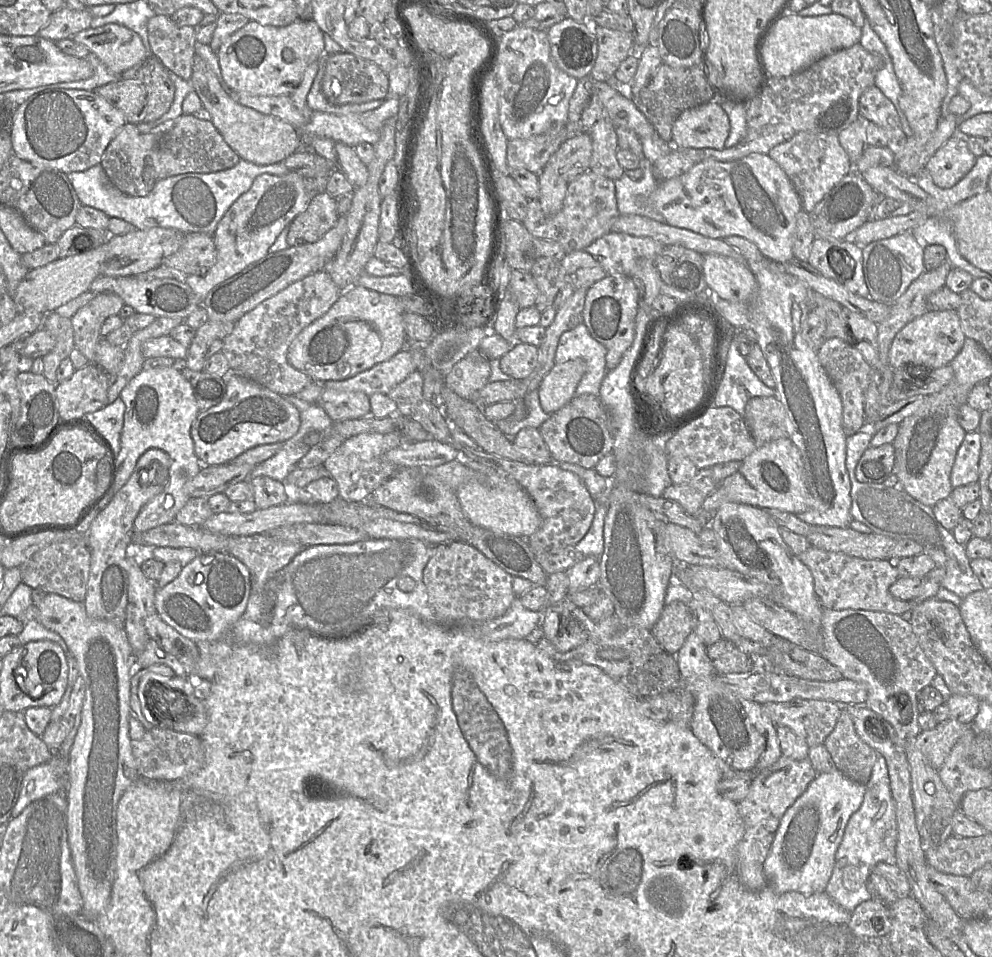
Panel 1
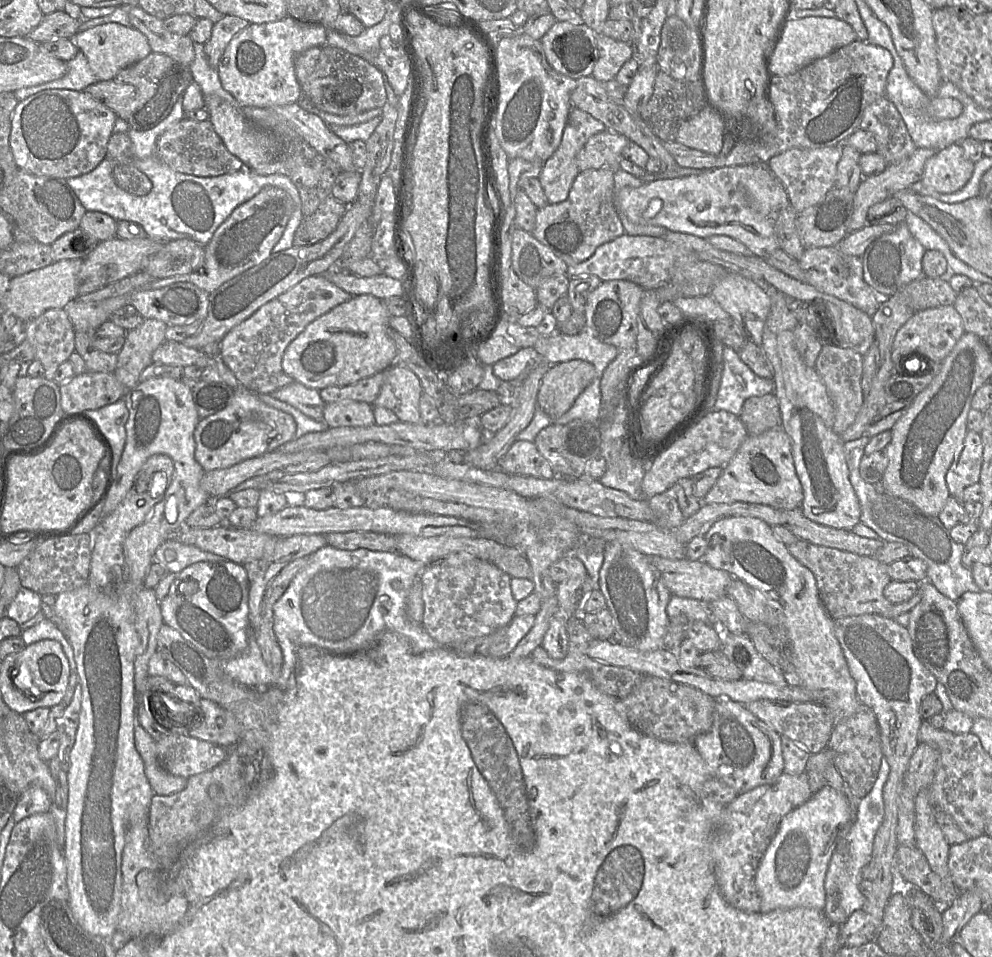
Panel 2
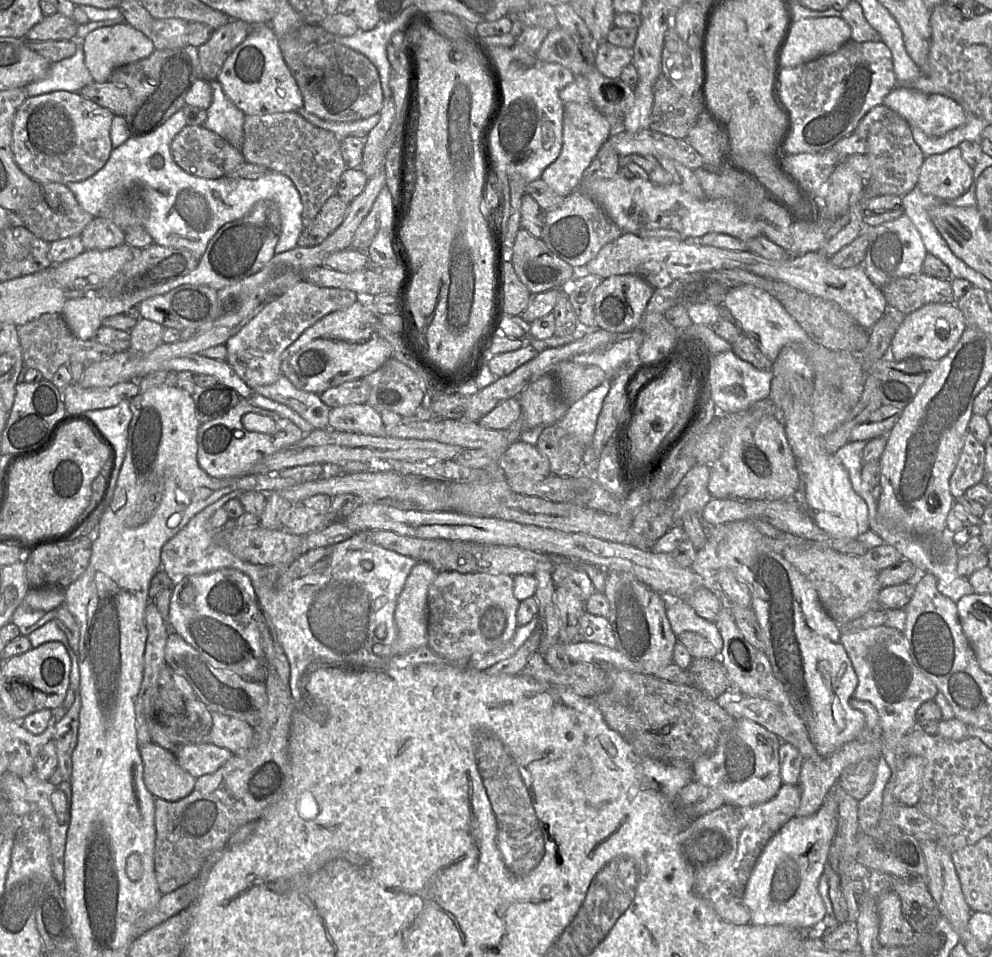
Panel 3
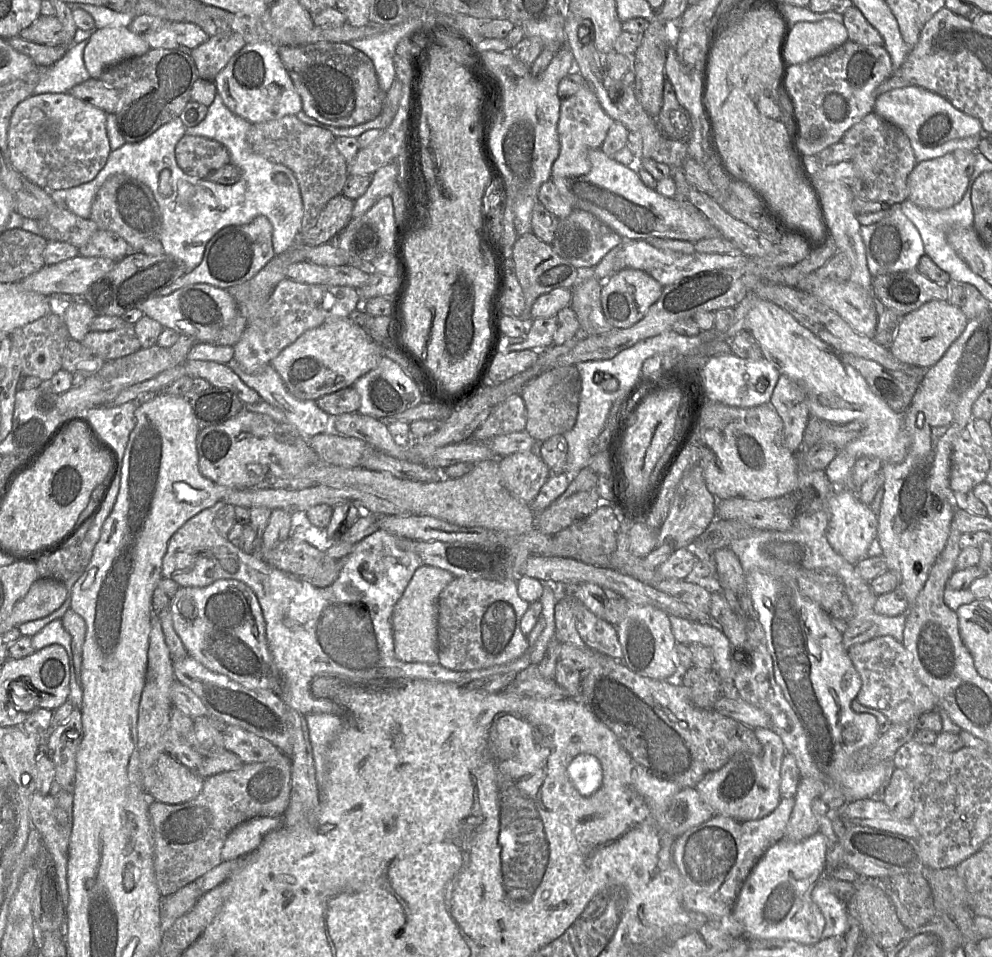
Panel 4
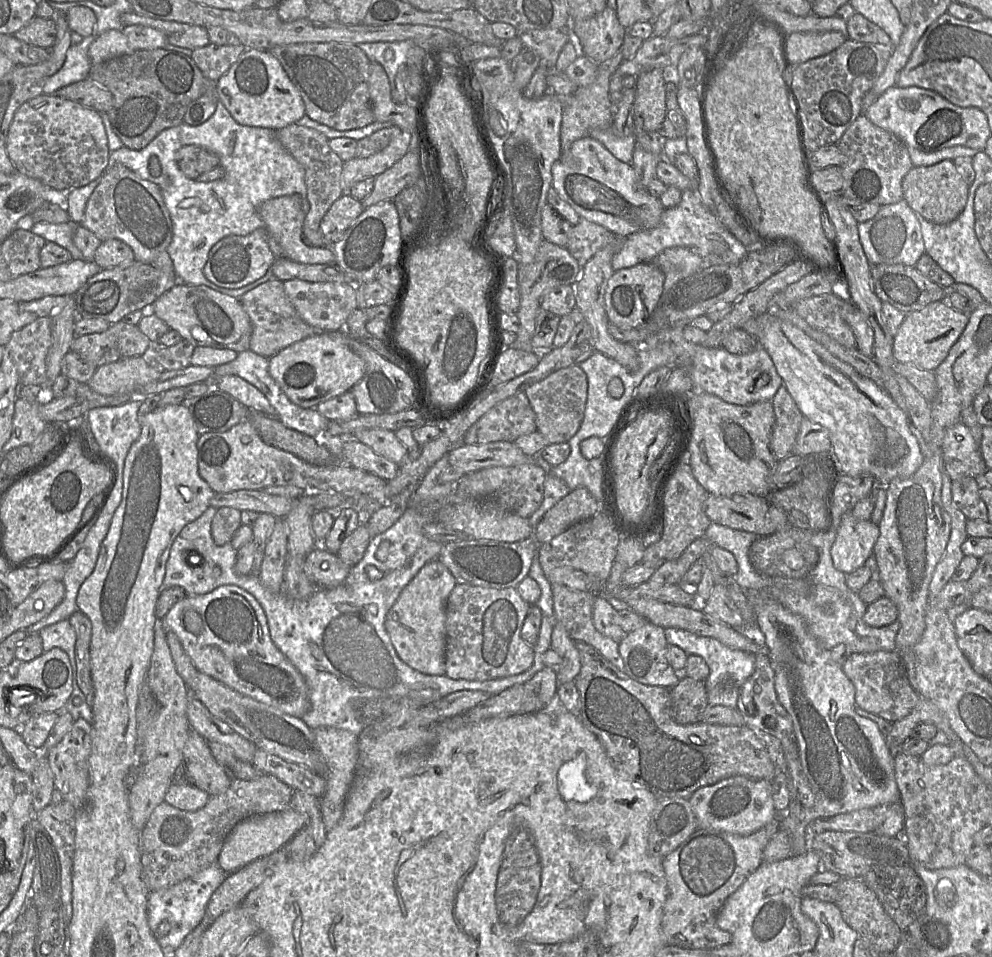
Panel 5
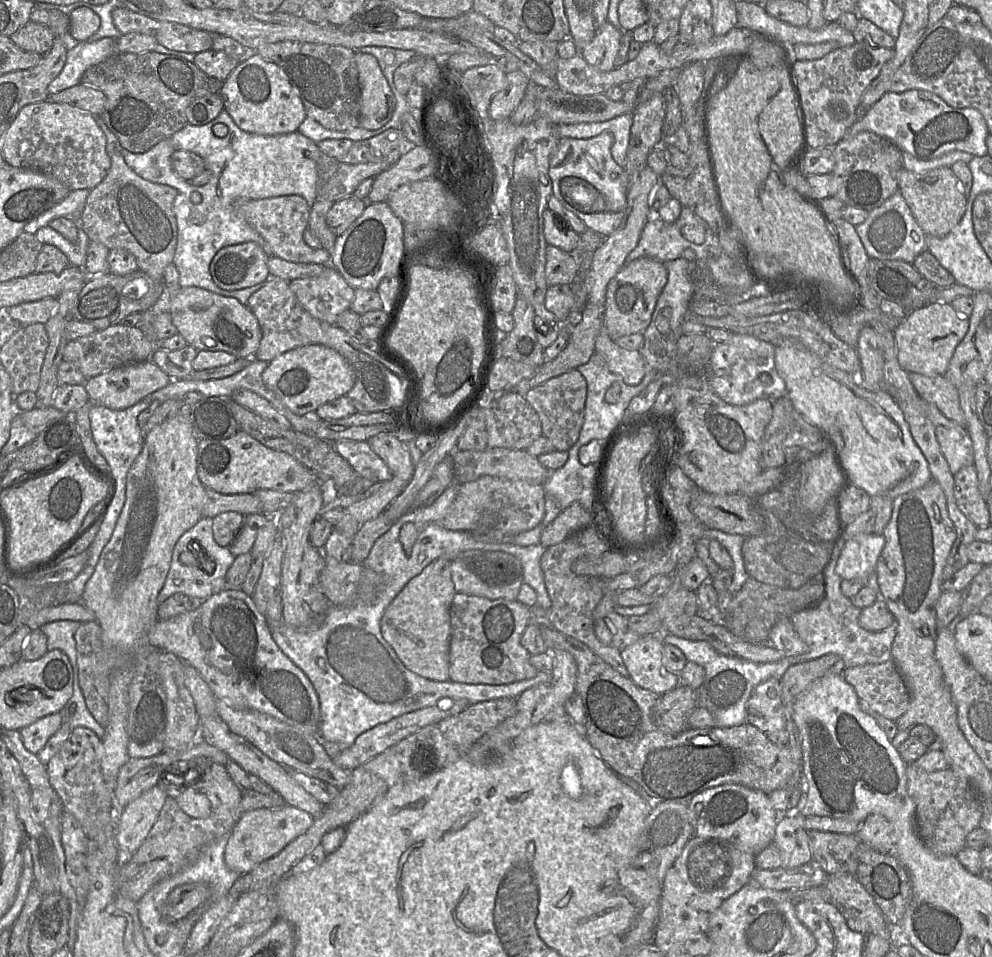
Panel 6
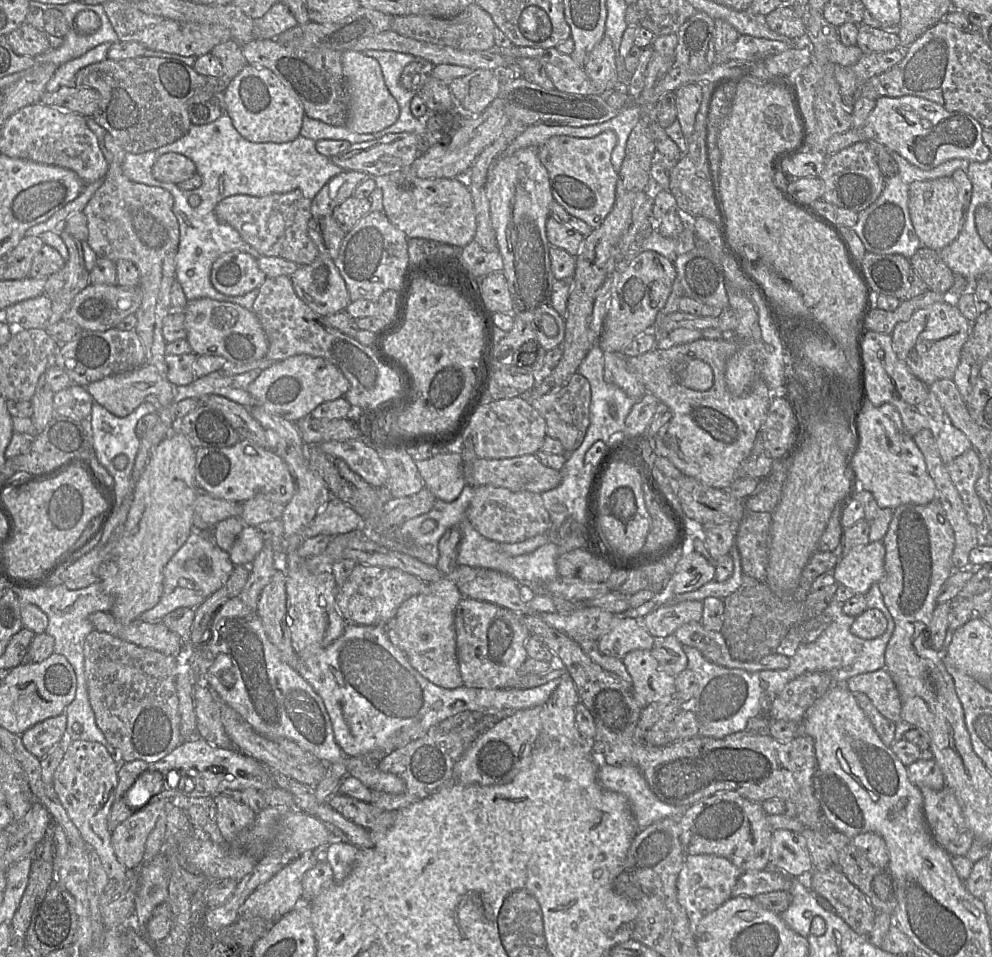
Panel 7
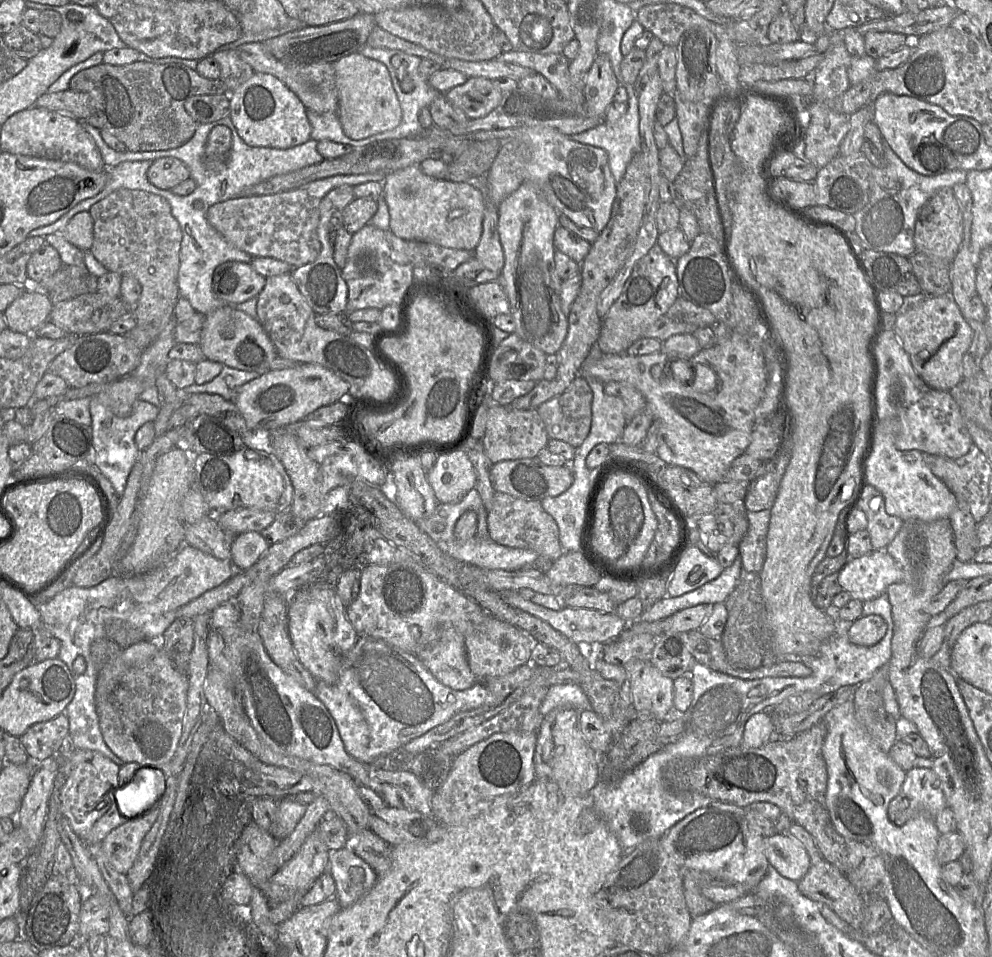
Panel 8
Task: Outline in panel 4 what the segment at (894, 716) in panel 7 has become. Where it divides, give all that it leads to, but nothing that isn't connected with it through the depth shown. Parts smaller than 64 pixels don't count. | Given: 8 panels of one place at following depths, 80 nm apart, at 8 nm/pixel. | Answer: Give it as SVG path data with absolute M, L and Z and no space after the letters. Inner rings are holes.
M881 636L854 644L847 652L861 678L861 688L855 699L863 706L881 712L892 725L938 708L933 693L917 677L911 655L902 642L891 636Z

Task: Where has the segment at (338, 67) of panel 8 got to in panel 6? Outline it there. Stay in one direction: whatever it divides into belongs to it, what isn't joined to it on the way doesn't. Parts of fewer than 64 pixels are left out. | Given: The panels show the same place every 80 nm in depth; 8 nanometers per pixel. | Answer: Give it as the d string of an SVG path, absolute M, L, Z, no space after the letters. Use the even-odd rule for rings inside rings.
M356 51L354 60L360 84L359 126L366 130L377 130L391 120L396 101L373 55Z

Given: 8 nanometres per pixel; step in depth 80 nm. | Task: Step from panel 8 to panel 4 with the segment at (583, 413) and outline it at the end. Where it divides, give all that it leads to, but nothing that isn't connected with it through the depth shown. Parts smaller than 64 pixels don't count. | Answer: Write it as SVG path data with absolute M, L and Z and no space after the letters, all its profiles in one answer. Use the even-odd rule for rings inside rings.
M575 365L547 370L527 383L520 393L527 414L525 431L538 442L570 431L577 420L581 390L582 381Z

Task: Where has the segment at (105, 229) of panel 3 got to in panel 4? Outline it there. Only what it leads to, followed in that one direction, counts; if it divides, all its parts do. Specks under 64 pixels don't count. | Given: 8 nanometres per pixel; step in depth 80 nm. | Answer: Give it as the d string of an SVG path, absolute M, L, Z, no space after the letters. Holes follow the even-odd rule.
M98 229L91 238L79 248L84 257L104 257L115 262L130 252L129 244L117 233Z

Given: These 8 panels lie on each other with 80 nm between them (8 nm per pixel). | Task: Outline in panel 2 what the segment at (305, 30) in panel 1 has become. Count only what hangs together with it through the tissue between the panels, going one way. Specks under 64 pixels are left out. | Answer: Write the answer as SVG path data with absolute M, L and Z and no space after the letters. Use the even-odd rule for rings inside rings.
M287 16L276 22L249 24L227 45L218 65L223 88L241 107L272 108L298 102L302 89L295 74L297 55L311 47L323 47L328 29L321 23L310 23Z

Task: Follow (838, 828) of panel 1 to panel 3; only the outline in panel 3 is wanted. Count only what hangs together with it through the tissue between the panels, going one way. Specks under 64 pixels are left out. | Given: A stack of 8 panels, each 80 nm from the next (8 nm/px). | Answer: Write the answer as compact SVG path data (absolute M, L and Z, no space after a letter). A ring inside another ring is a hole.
M828 797L818 811L808 817L793 816L770 839L759 856L745 887L743 902L748 908L753 925L783 925L808 932L821 926L825 904L818 891L818 883L827 861L829 850L837 833L838 804Z

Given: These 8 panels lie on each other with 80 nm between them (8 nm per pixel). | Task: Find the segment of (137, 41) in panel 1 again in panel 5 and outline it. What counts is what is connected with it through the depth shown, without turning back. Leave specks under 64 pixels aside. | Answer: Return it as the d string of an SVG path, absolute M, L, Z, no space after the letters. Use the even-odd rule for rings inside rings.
M108 30L95 38L88 55L92 65L96 65L133 52L133 47L122 31Z

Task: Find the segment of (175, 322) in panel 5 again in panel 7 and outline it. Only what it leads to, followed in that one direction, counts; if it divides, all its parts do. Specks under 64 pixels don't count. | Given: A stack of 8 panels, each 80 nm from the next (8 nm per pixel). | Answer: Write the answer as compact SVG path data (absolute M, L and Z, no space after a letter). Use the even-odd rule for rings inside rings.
M198 298L188 301L183 313L187 340L197 356L221 356L230 363L249 363L266 356L268 341L253 311L232 302Z

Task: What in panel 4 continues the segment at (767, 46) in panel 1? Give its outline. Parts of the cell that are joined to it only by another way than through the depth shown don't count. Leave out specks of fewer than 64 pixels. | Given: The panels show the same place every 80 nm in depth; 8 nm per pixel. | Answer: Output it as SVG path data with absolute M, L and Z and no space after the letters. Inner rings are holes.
M831 19L798 22L790 32L785 57L791 65L826 55L849 40L843 23Z

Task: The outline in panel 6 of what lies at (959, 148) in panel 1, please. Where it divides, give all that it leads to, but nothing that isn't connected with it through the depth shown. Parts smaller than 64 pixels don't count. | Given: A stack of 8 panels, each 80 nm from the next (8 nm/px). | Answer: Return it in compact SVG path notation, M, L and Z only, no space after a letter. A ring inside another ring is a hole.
M939 167L921 174L902 168L897 173L897 182L898 190L925 235L947 235L960 222L966 211L967 197L951 167Z

